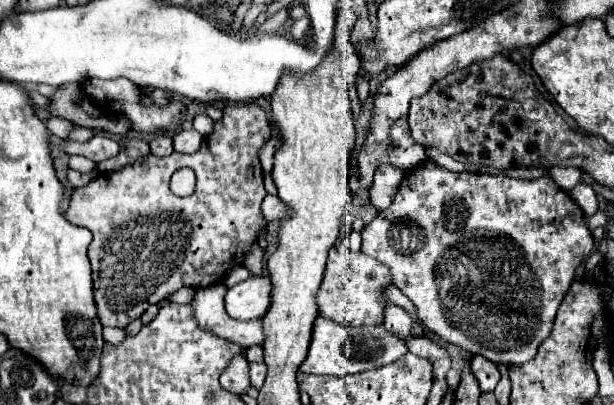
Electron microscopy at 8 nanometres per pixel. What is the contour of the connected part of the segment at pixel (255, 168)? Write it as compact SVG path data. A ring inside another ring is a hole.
M229 104L225 106L223 110L223 118L219 122L215 122L215 130L211 136L207 136L199 148L199 152L195 154L179 154L179 152L173 152L171 156L165 156L165 158L155 158L155 156L149 156L147 160L141 160L141 162L135 162L135 166L127 166L119 172L107 172L107 174L99 174L89 186L83 186L83 188L77 188L71 196L71 202L69 202L69 210L65 212L65 218L71 222L71 224L77 224L77 226L85 226L91 230L93 234L93 242L89 246L89 260L91 260L91 268L93 268L93 294L95 294L95 306L97 306L97 316L101 320L103 326L119 326L119 328L125 328L131 320L139 318L151 304L157 304L161 302L165 296L169 296L171 292L183 288L183 286L191 286L195 290L199 288L207 288L207 286L213 286L217 282L221 282L231 268L243 264L243 258L245 254L249 252L251 244L257 240L257 234L263 226L263 214L261 214L261 202L265 198L265 186L263 186L263 180L261 180L261 164L259 164L259 148L271 138L271 124L269 124L269 118L267 114L257 106L257 104L243 104L243 106L237 106L237 104ZM177 168L191 168L197 176L197 188L191 196L187 198L177 198L171 194L169 190L169 180L173 176L173 172Z

